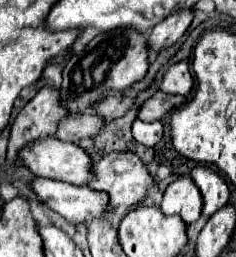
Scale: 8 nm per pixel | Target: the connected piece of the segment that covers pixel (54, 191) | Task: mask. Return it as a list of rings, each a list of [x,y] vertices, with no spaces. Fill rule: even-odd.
[[[36,177],[32,179],[30,189],[38,197],[38,201],[42,201],[52,211],[56,211],[72,223],[84,223],[88,215],[100,217],[104,211],[110,209],[106,201],[108,197],[88,187],[76,187],[70,183]]]

